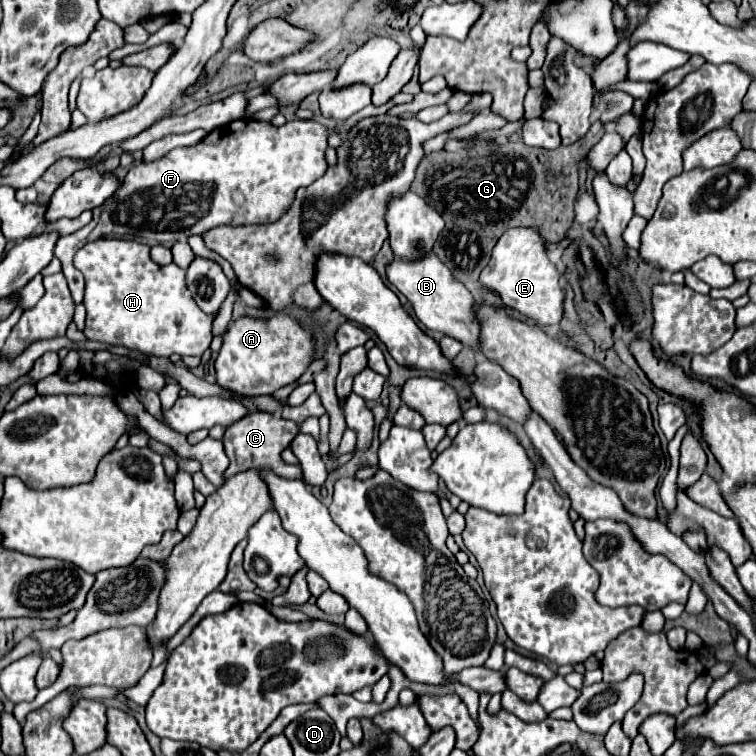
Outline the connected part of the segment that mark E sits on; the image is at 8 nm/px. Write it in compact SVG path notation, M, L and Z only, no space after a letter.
M519 227L505 231L497 241L491 261L483 269L479 283L489 291L495 291L501 297L503 307L517 311L539 327L547 327L559 323L563 315L563 293L559 277L561 275L557 267L547 259L545 243L541 241L539 233L535 229Z

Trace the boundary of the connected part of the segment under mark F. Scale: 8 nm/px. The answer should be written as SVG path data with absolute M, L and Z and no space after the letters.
M239 119L211 131L203 141L199 141L193 147L171 149L171 153L167 153L167 157L161 157L159 161L141 161L139 165L131 167L123 181L123 189L119 189L119 193L113 195L115 199L111 197L109 201L105 201L105 205L95 207L89 225L71 235L63 235L55 245L55 257L63 265L63 275L67 277L75 305L83 301L85 280L81 271L75 269L73 257L83 245L103 235L109 235L111 231L115 235L131 233L131 237L139 241L175 243L185 241L191 235L201 235L219 225L253 225L277 221L291 205L295 191L299 187L311 185L327 171L325 149L327 129L321 123L287 121L283 127L275 127L271 123L261 123L255 119Z

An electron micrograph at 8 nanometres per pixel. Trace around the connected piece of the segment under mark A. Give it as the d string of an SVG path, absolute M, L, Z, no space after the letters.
M275 313L271 319L239 317L229 323L223 335L219 357L215 359L217 383L239 395L257 397L299 381L315 359L315 329L297 323L287 313Z

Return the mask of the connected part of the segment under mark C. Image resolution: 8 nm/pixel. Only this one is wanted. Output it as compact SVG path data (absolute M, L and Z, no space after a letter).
M265 411L249 413L241 421L229 425L227 431L225 431L225 437L223 437L225 453L227 453L229 461L231 461L229 469L225 471L225 477L233 477L237 473L249 471L249 469L269 467L281 477L301 479L301 469L297 469L295 465L287 465L281 459L281 451L285 451L291 445L291 441L297 437L297 433L299 433L299 425L295 421L287 421L287 419L281 419L279 415L265 413Z

